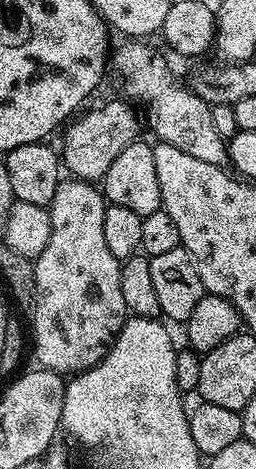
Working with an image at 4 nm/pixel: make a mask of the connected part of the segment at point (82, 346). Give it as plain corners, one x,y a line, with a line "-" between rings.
66,178
59,185
53,202
49,204
49,216
53,232
47,249
35,260
36,296
31,304
33,310
33,351
42,368
55,371
62,377
72,377
90,371
107,354
117,335
123,329
127,312
123,301
123,289
119,285
122,260
107,249
107,236
103,234
103,213
107,200
92,182
84,179

